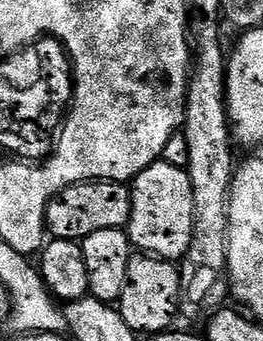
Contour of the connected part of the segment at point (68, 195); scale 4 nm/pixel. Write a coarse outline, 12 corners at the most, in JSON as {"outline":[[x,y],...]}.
{"outline":[[130,185],[67,186],[47,206],[51,238],[122,230]]}

